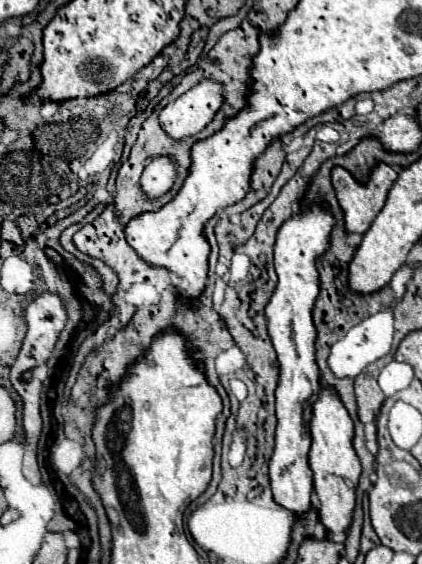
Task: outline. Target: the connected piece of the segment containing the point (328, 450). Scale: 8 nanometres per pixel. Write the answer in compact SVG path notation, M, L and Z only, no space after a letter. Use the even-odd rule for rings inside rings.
M322 386L320 396L312 406L310 418L310 434L312 434L312 448L310 448L310 470L314 472L314 492L318 496L318 510L320 520L332 536L346 534L352 522L354 510L354 490L360 478L360 460L352 446L354 438L354 422L344 408L336 388Z

